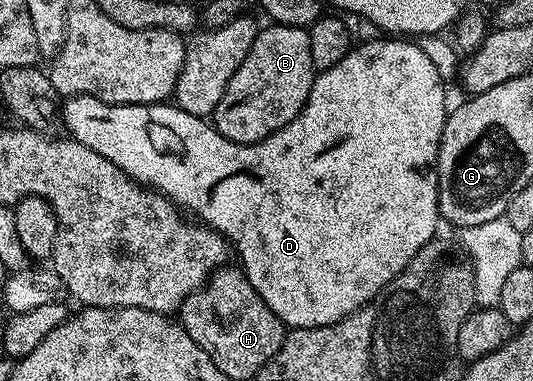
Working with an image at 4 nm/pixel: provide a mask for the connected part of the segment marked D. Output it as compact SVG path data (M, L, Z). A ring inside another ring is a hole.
M381 38L370 44L358 43L343 58L343 62L335 62L325 72L317 72L313 78L309 101L303 110L287 126L275 130L267 138L254 144L236 144L223 134L219 134L208 119L187 114L187 110L177 107L173 102L160 104L108 104L94 96L70 96L60 105L59 120L66 128L68 135L83 146L95 150L95 154L103 154L107 162L115 162L119 170L126 172L138 185L154 189L166 196L172 204L182 210L197 212L196 219L200 223L215 229L221 236L235 246L235 252L241 255L239 261L251 286L275 310L282 322L290 329L318 328L339 322L347 318L364 304L374 300L376 296L405 269L419 254L419 250L438 235L439 213L437 210L437 155L441 145L441 135L445 129L445 88L446 81L439 78L439 70L431 63L431 58L423 54L420 43L410 42L405 38Z

